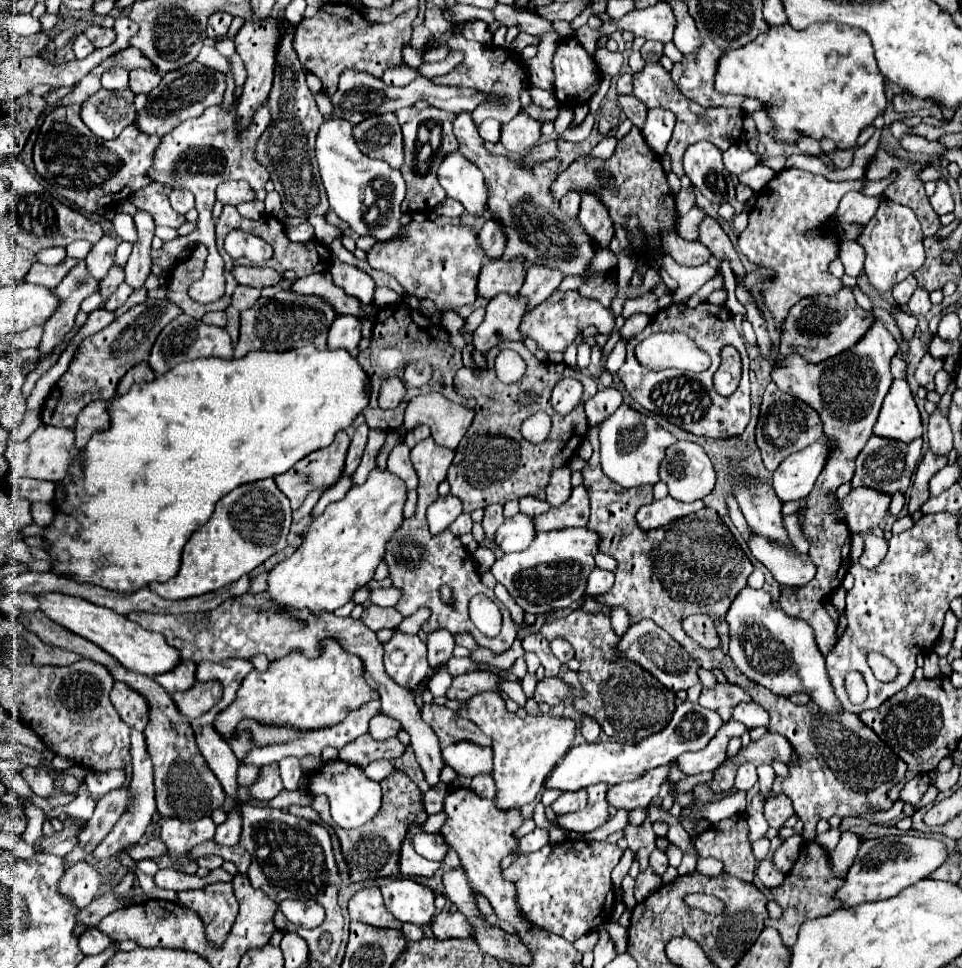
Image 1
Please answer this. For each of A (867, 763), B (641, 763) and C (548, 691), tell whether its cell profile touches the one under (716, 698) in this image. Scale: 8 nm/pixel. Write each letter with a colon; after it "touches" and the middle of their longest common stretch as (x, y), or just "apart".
A: touches (741, 688)
B: touches (712, 710)
C: apart

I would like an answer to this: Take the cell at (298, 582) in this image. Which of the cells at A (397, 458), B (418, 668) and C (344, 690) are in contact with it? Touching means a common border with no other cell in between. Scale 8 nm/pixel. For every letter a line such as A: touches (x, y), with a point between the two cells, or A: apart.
A: touches (399, 477)
B: apart
C: apart

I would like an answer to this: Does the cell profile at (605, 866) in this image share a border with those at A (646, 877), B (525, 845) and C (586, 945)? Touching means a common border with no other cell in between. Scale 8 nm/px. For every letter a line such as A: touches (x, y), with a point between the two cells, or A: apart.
A: apart
B: touches (536, 850)
C: touches (584, 934)

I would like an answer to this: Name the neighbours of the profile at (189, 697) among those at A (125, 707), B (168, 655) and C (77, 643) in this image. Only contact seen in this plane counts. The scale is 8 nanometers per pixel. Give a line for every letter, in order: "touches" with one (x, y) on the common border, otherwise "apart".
A: apart
B: apart
C: touches (177, 709)

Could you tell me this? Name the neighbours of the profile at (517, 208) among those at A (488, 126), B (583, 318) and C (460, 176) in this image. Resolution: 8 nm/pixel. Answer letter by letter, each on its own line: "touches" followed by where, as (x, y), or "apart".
A: touches (479, 135)
B: touches (589, 297)
C: touches (480, 170)

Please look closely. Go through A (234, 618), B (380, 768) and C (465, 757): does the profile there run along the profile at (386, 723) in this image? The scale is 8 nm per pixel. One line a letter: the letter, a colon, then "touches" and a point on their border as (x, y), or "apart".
A: touches (392, 718)
B: apart
C: apart

